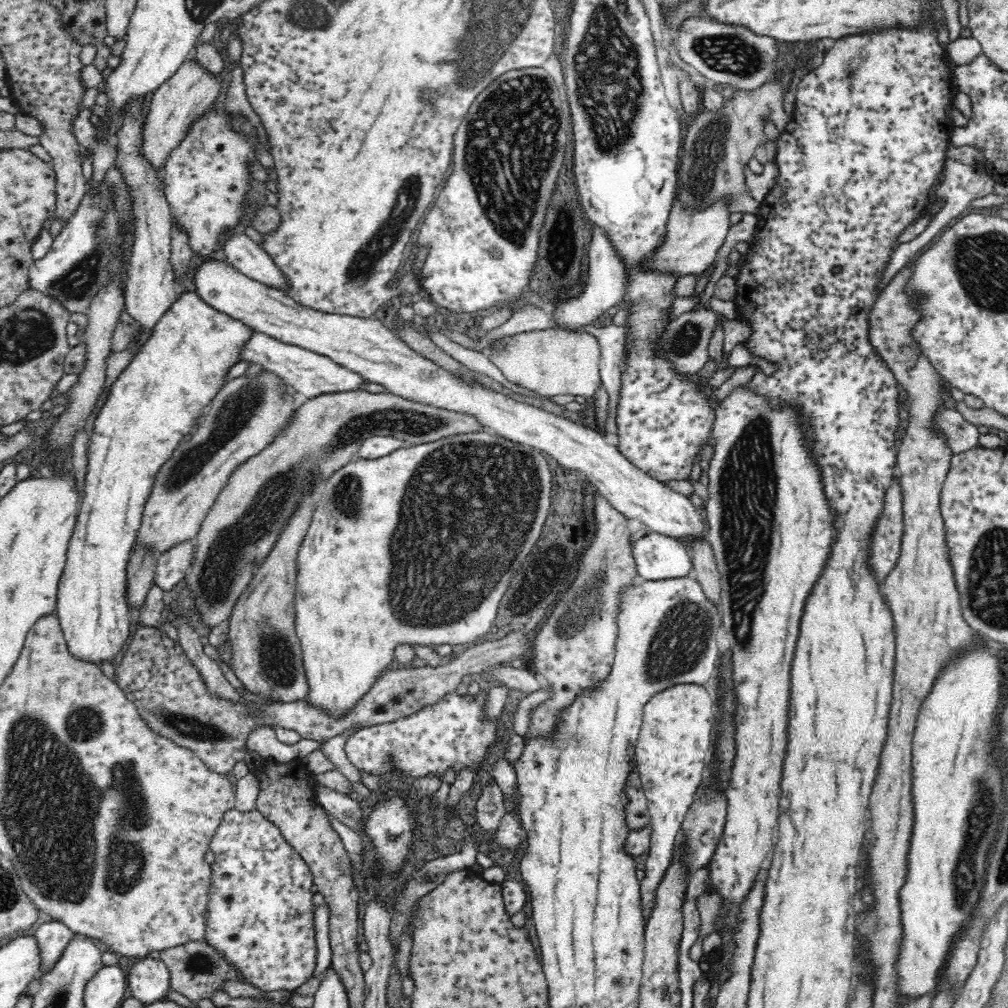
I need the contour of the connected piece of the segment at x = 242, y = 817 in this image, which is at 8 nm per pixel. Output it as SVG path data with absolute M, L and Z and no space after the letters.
M231 809L226 812L220 822L220 826L211 839L210 850L215 855L215 860L210 864L210 886L208 886L208 905L207 915L204 918L204 943L210 945L212 949L216 949L218 953L226 957L226 961L230 963L230 967L238 973L239 980L250 983L252 986L264 991L271 992L274 990L291 991L299 986L302 986L309 978L313 977L313 972L316 966L316 954L318 954L316 947L316 929L314 928L314 915L317 907L313 904L312 886L313 876L307 862L302 860L300 854L296 849L288 843L280 833L280 829L276 824L270 822L257 809L249 812L240 812L236 809Z

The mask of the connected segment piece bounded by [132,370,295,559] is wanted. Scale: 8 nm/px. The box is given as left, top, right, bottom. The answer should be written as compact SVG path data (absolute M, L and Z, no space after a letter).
M264 371L256 378L246 378L242 374L224 383L218 394L212 399L201 422L200 428L193 431L192 437L181 441L162 466L148 494L148 500L142 510L140 528L132 546L132 553L136 549L150 549L155 559L173 546L187 540L195 541L198 531L216 502L220 491L225 487L236 466L264 450L272 442L272 438L282 431L294 414L294 397L290 393L282 393L285 382L270 371Z

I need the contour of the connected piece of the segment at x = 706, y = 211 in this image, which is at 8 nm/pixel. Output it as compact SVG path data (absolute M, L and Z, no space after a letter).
M720 196L706 208L694 210L685 206L681 200L675 200L670 209L668 224L664 242L657 248L657 251L647 260L647 266L659 268L659 270L671 270L675 274L702 274L714 262L718 250L722 248L726 234L730 226L731 198Z

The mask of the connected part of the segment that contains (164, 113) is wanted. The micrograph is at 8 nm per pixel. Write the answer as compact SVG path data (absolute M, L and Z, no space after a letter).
M189 57L169 78L168 82L164 82L159 90L153 92L152 100L147 106L144 116L138 151L148 161L148 165L158 173L158 177L162 179L162 187L164 187L162 170L166 161L170 158L172 151L178 148L178 145L184 140L191 126L212 107L220 90L222 90L220 77L208 75L200 67L198 61Z

